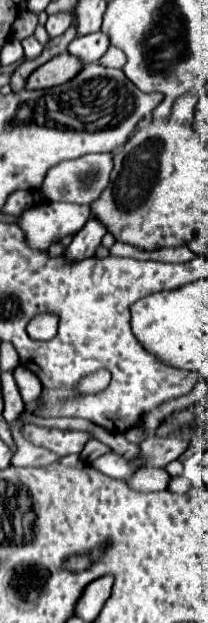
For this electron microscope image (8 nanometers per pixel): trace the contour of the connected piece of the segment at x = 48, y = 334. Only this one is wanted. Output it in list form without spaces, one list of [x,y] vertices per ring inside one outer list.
[[[52,313],[36,315],[26,327],[32,339],[52,339],[56,335],[56,329],[58,329],[58,319]]]

